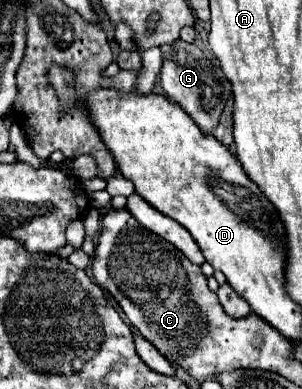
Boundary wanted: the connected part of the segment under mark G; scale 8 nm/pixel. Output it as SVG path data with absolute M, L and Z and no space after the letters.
M173 41L161 47L163 67L159 73L159 83L169 99L179 103L187 115L201 127L203 133L211 133L219 121L219 115L225 107L225 101L231 97L231 81L223 75L215 61L209 61L207 55L191 43Z

